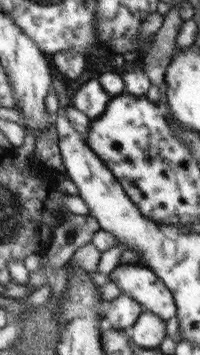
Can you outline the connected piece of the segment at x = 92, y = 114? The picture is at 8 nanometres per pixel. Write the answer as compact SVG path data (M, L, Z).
M92 78L85 81L85 85L72 94L69 101L72 106L93 120L104 113L112 98L113 96L102 89L98 78Z

